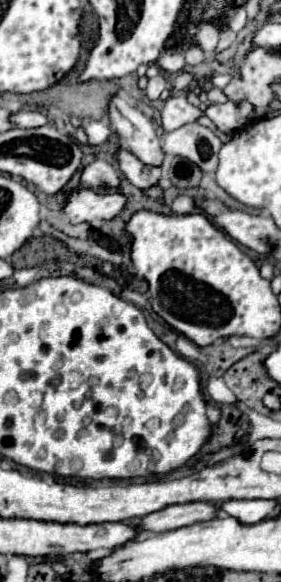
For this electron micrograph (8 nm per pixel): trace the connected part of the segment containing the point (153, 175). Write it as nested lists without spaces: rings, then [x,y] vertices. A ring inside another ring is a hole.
[[[120,150],[118,152],[118,162],[120,162],[120,170],[122,174],[140,190],[148,190],[150,186],[158,184],[160,176],[162,176],[162,168],[160,166],[150,166],[140,162],[132,152],[128,150]]]

